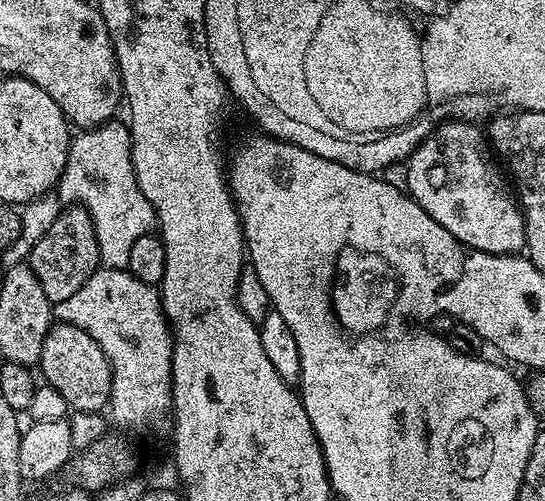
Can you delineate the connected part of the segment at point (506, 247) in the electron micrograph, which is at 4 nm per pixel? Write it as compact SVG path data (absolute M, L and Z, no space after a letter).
M448 119L439 127L429 132L426 139L422 139L420 146L412 152L406 162L408 168L407 192L454 239L458 239L469 249L481 249L487 253L519 254L525 248L524 243L524 214L501 166L494 160L493 150L486 140L479 124L463 119Z

